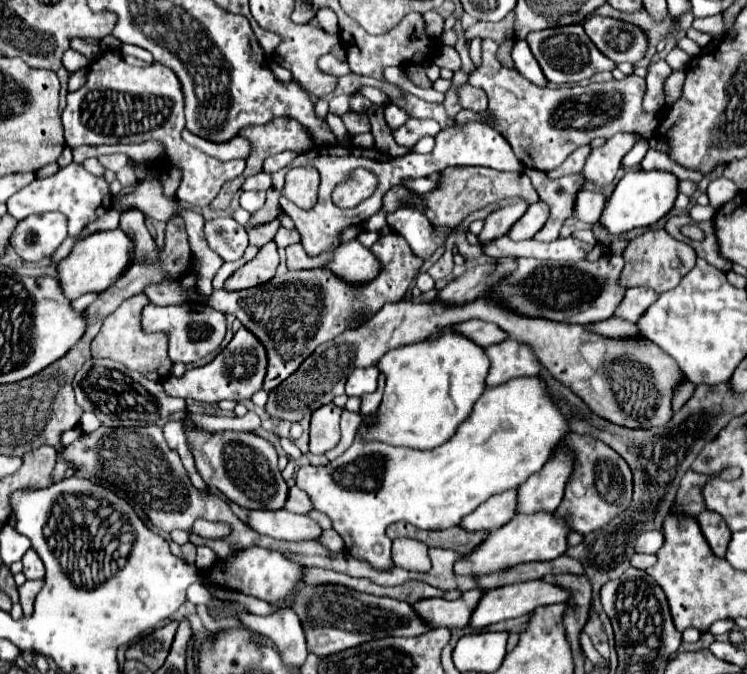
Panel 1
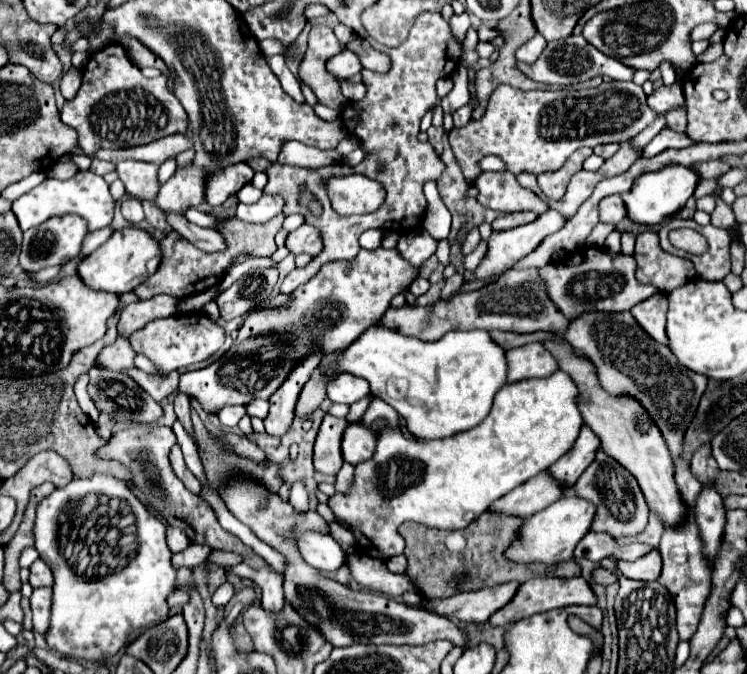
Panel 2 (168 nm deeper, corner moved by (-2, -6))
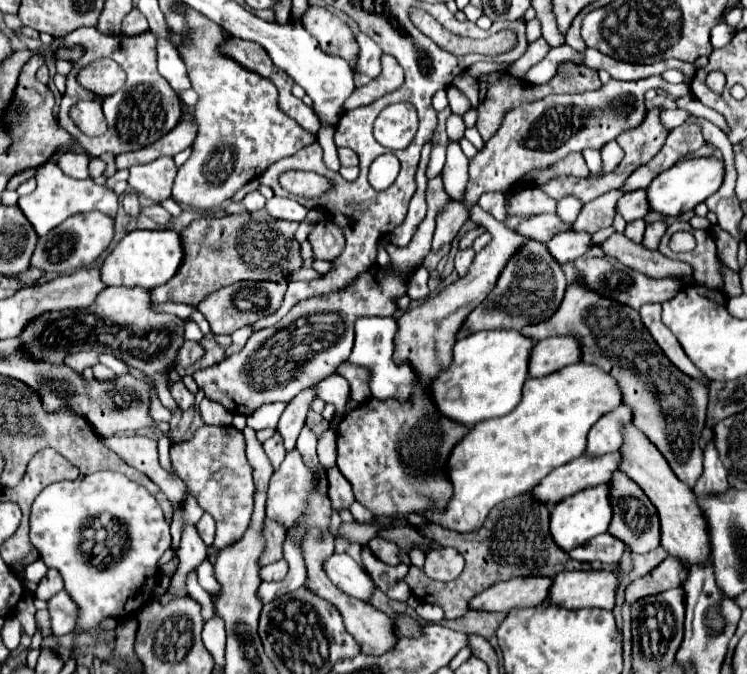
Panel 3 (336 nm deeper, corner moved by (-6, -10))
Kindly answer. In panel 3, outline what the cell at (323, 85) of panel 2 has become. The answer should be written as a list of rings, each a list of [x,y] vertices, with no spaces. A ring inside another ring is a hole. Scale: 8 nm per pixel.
[[[310,3],[306,13],[302,15],[302,25],[304,25],[304,29],[310,35],[314,35],[318,39],[320,49],[324,53],[339,55],[344,58],[347,62],[351,63],[351,69],[355,73],[358,43],[356,43],[356,37],[350,31],[350,27],[342,19],[338,19],[328,9]],[[344,49],[350,49],[352,53],[348,51],[348,55],[346,55]]]

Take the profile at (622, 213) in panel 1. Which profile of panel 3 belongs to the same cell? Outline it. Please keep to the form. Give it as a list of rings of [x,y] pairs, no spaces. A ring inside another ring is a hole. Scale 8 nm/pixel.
[[[698,157],[698,159],[684,159],[660,173],[648,191],[648,203],[652,211],[658,211],[666,217],[678,217],[686,211],[692,211],[698,203],[704,203],[710,195],[714,195],[724,181],[724,163],[716,157]]]

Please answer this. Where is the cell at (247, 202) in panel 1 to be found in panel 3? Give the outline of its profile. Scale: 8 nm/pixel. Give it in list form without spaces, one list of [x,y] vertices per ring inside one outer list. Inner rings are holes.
[[[272,197],[266,201],[266,211],[276,219],[288,219],[288,221],[304,221],[308,215],[308,207],[298,203],[296,199],[286,197]]]

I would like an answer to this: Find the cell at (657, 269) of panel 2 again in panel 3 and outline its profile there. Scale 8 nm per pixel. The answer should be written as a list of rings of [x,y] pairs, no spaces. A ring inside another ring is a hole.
[[[654,221],[654,223],[650,223],[650,225],[646,227],[642,245],[648,247],[648,249],[656,249],[658,243],[660,243],[660,239],[662,239],[662,235],[666,233],[666,229],[668,229],[668,223],[664,223],[664,221]]]

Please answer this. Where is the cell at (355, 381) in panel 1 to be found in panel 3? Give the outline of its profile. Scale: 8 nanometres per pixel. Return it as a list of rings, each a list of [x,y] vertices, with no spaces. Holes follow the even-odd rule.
[[[332,373],[326,379],[316,381],[312,387],[314,387],[316,395],[322,401],[332,403],[336,407],[336,411],[342,411],[346,407],[346,399],[348,399],[348,393],[350,393],[350,385],[348,385],[348,381],[344,377]]]

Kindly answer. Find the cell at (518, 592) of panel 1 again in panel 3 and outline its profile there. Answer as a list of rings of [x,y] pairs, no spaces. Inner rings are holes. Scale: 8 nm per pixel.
[[[612,569],[564,571],[554,577],[548,599],[566,609],[614,609],[620,579]]]

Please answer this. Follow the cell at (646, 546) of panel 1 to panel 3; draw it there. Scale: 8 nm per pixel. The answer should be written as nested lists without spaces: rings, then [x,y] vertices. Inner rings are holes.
[[[604,533],[604,535],[596,535],[596,539],[590,539],[588,543],[576,547],[570,551],[570,557],[572,559],[578,559],[578,561],[602,561],[604,565],[616,565],[622,557],[622,551],[624,551],[624,545],[620,539],[612,537],[610,533]]]

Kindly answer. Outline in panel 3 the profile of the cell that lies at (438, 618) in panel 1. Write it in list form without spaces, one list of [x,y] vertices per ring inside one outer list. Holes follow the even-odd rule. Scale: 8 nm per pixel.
[[[516,577],[500,581],[470,601],[470,609],[508,613],[512,607],[534,607],[548,597],[550,577]]]

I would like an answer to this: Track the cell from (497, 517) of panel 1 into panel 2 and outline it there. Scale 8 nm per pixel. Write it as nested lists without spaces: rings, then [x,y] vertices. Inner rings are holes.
[[[546,471],[540,475],[532,477],[530,481],[522,483],[520,487],[512,489],[508,495],[500,497],[488,511],[500,513],[500,515],[510,515],[510,517],[520,517],[528,519],[534,513],[546,509],[550,503],[560,499],[560,487],[552,483]]]

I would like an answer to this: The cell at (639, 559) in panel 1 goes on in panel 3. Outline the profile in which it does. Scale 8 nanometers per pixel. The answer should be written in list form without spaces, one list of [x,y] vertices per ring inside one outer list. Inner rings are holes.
[[[666,557],[654,571],[646,577],[634,581],[626,591],[626,601],[632,605],[642,597],[656,595],[660,591],[668,591],[672,587],[682,587],[688,579],[688,569],[672,557]]]

